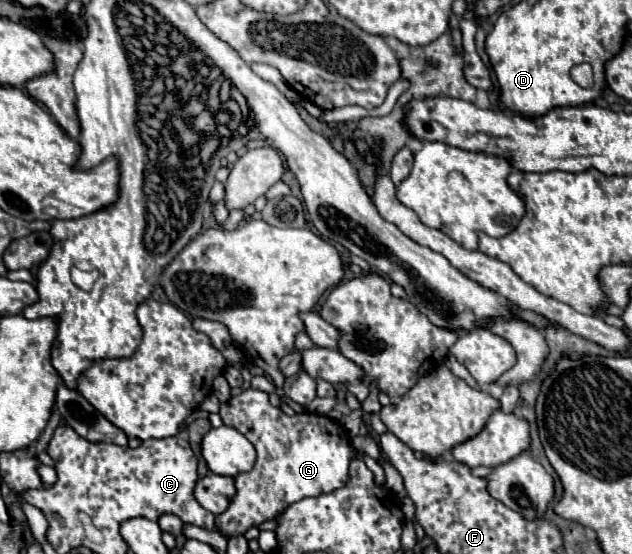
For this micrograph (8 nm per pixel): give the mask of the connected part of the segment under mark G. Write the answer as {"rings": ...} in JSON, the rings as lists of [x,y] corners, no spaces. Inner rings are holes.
{"rings":[[[246,389],[240,395],[232,397],[228,403],[222,403],[220,417],[224,425],[234,427],[240,431],[256,449],[258,459],[252,471],[242,473],[236,477],[236,495],[228,507],[226,513],[216,517],[216,529],[224,535],[244,535],[250,527],[258,527],[264,521],[270,521],[286,511],[288,505],[298,503],[306,497],[318,497],[324,493],[330,493],[334,489],[340,489],[348,483],[348,465],[358,455],[352,441],[348,439],[344,427],[326,415],[318,413],[296,413],[294,417],[288,417],[280,411],[280,407],[274,407],[268,399],[268,393],[258,389]]]}

